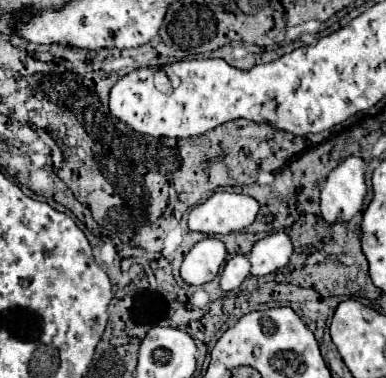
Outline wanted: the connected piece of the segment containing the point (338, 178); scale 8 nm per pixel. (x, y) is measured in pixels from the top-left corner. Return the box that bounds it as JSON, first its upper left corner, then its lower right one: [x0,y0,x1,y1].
[321,157,367,221]

